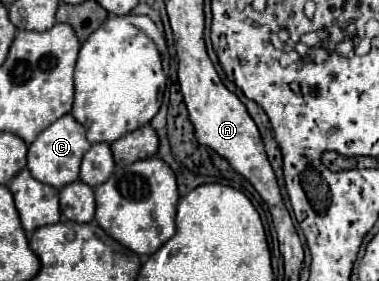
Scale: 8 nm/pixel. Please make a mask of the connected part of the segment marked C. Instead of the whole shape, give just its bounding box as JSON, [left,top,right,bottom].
[28,115,90,189]

